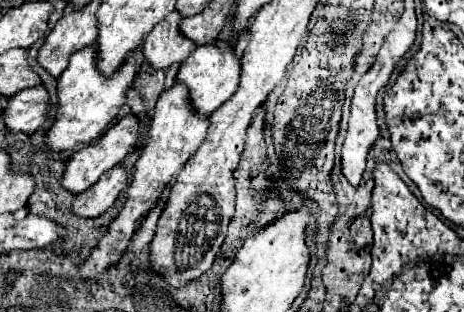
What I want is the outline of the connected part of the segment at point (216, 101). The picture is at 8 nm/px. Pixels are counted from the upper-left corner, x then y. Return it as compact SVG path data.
M209 43L197 47L181 65L177 79L181 79L191 93L191 101L195 109L203 115L213 113L221 107L239 87L239 73L241 73L241 57L235 53L235 45L231 43Z

